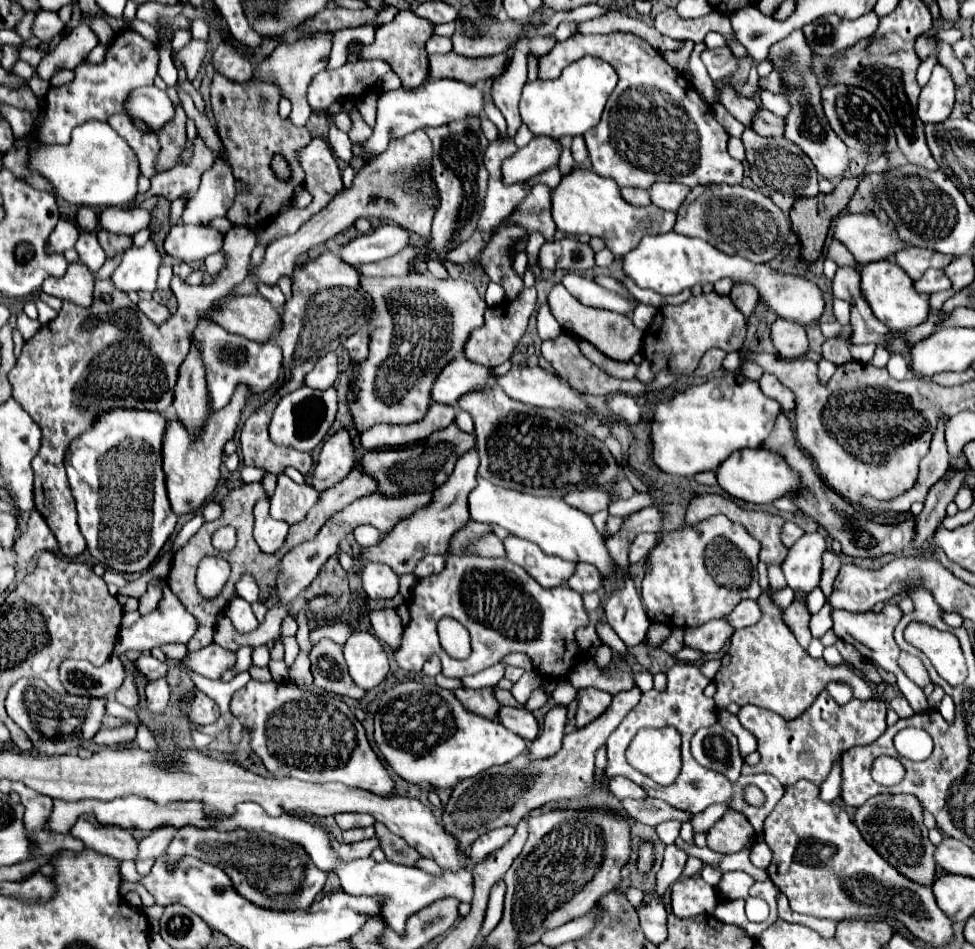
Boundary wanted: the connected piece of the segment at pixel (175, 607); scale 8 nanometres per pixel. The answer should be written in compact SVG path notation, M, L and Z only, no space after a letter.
M165 584L163 586L163 598L159 600L157 608L145 616L141 616L131 628L121 628L117 632L117 638L115 638L115 646L113 646L113 652L111 656L121 656L125 654L127 650L139 650L139 652L149 652L151 648L155 646L161 646L161 644L169 644L169 642L181 642L181 644L187 644L189 638L193 636L195 632L195 620L193 616L185 610L185 606L181 604L181 600L171 592L171 588Z

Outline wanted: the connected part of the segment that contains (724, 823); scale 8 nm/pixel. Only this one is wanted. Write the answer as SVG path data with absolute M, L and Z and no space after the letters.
M727 810L715 826L707 832L707 848L721 854L733 854L745 848L749 836L753 836L753 828L743 812Z

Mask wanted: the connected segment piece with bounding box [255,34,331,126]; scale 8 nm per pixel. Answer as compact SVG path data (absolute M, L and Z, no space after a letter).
M331 34L325 36L305 36L305 40L293 40L293 44L281 44L267 60L259 64L255 70L255 80L267 82L279 88L281 96L291 100L293 104L293 124L305 126L311 114L311 106L307 104L307 86L311 84L313 76L325 70L331 52Z

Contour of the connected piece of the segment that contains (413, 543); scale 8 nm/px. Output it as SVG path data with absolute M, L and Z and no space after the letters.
M473 448L457 460L453 474L441 488L435 490L433 502L429 506L425 506L425 508L413 512L413 516L401 520L401 524L397 524L397 528L393 532L389 532L389 536L383 536L381 544L377 544L373 548L363 548L361 564L365 566L365 560L377 560L377 562L389 564L401 576L401 574L411 574L415 570L417 562L421 560L421 556L425 556L425 554L445 556L453 534L459 532L461 528L465 528L467 522L471 520L469 508L467 508L467 494L477 484L477 480L475 480L477 468L479 468L479 454L477 454L477 448Z

